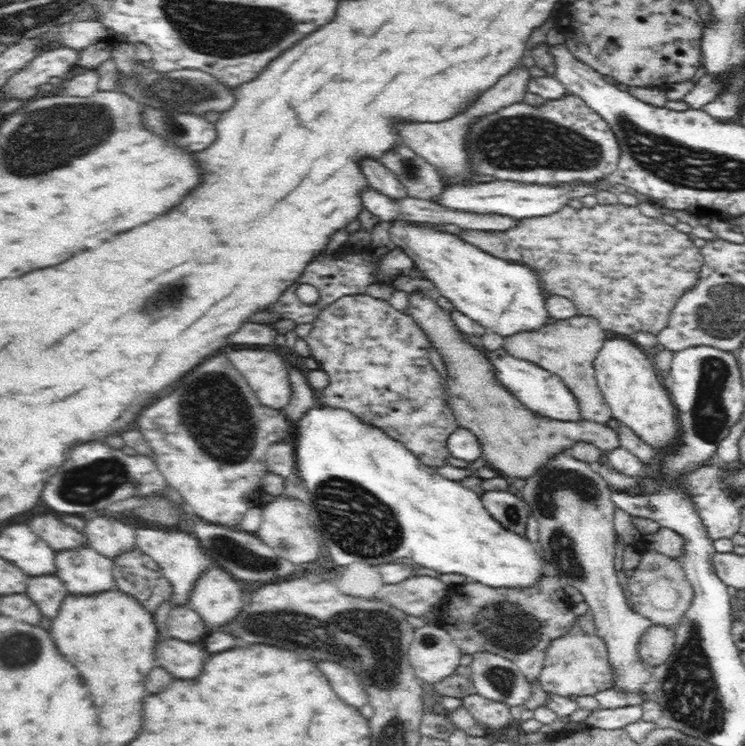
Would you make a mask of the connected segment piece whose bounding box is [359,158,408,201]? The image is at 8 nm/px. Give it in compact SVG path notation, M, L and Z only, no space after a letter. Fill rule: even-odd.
M370 158L362 159L359 166L368 184L382 195L396 201L408 197L408 191L398 176L393 171L389 171L381 162Z

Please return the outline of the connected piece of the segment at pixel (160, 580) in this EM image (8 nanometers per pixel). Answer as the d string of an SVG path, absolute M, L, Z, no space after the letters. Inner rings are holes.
M137 546L112 560L117 588L133 596L152 613L172 594L172 586L154 559Z

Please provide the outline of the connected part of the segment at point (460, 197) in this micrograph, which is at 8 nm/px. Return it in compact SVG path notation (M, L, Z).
M496 181L485 183L474 183L473 185L448 185L440 196L432 199L436 205L451 209L453 212L483 213L491 216L511 216L512 218L527 219L536 216L549 215L565 207L575 198L596 195L605 181L594 182L594 184L560 185L530 185L526 182Z

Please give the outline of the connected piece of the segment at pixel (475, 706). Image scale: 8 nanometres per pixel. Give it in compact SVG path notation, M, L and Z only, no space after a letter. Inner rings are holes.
M478 693L464 696L463 706L472 714L474 720L478 723L482 722L486 729L498 730L498 728L511 727L518 723L510 707L502 702L484 698Z

